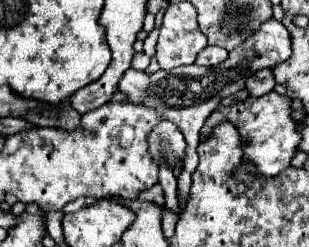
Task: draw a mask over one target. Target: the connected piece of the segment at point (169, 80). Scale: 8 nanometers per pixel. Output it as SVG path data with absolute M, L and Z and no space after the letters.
M271 18L267 24L261 24L261 28L243 46L231 50L227 60L217 64L215 68L189 64L189 66L173 68L169 74L163 70L147 74L147 72L129 68L119 82L119 92L123 92L127 100L133 104L147 104L147 108L155 108L159 116L179 126L179 130L185 134L185 140L187 140L183 170L190 172L192 176L199 163L196 148L199 144L201 128L207 116L211 116L211 112L215 112L215 108L221 104L223 96L237 94L239 90L245 88L243 80L253 76L257 70L275 68L277 64L285 62L289 56L291 56L291 36L281 22Z

